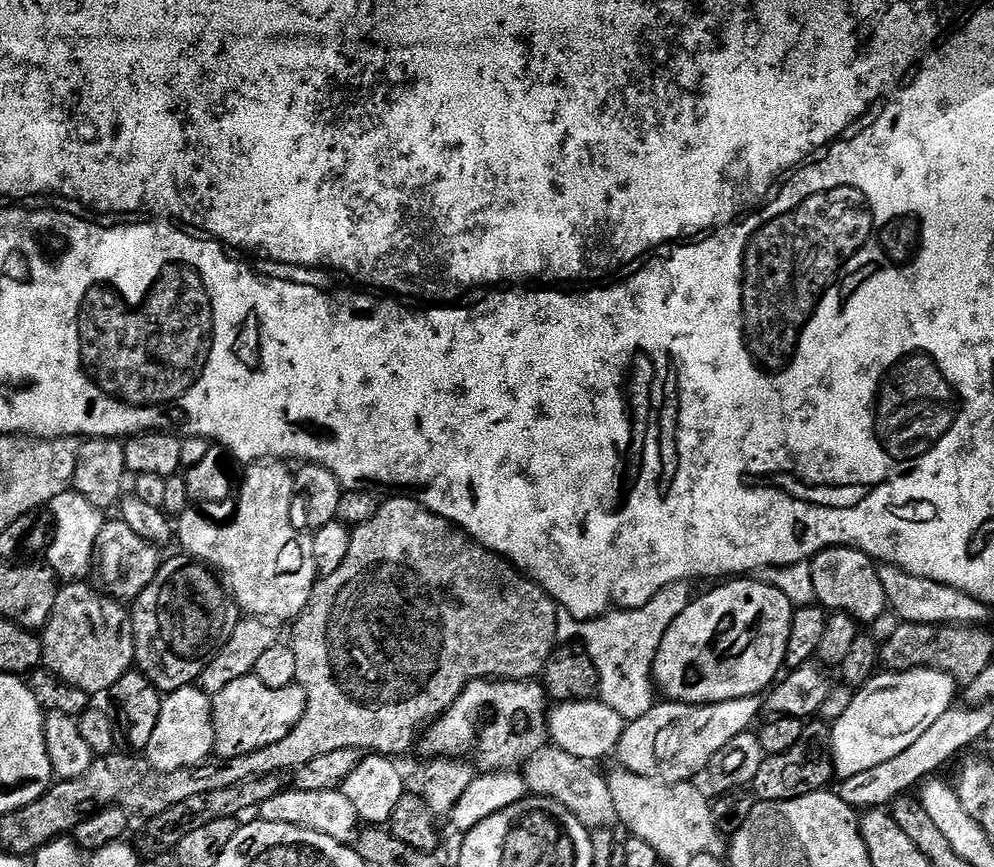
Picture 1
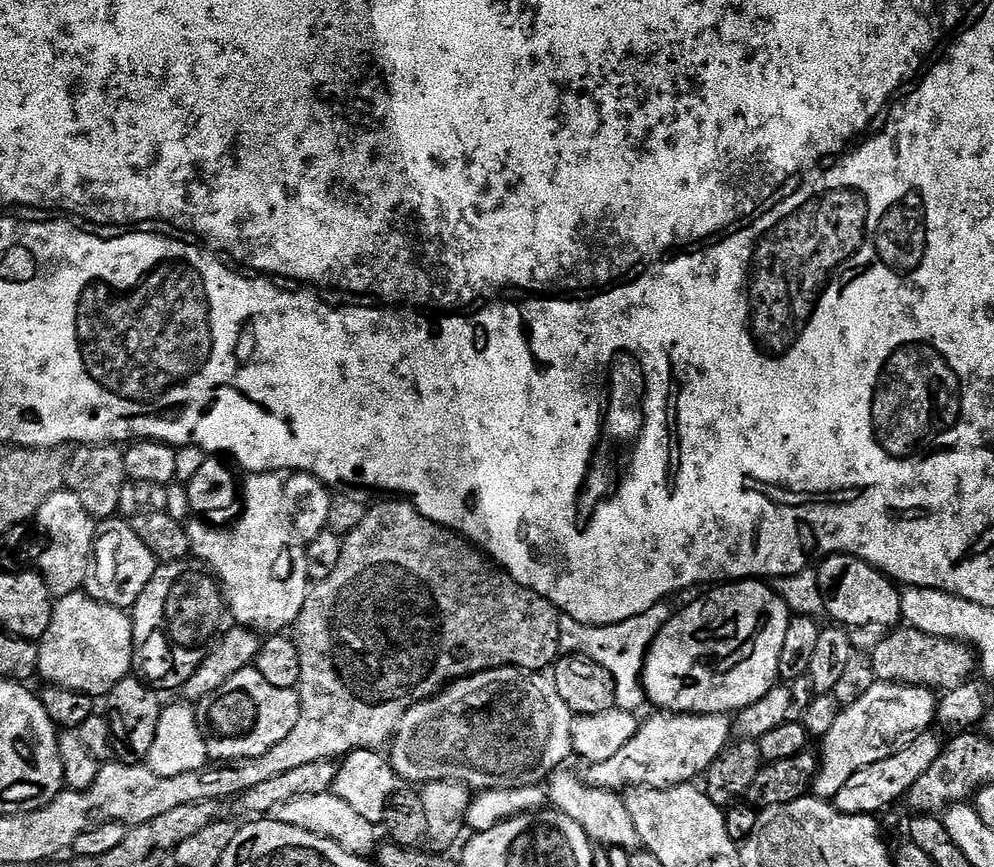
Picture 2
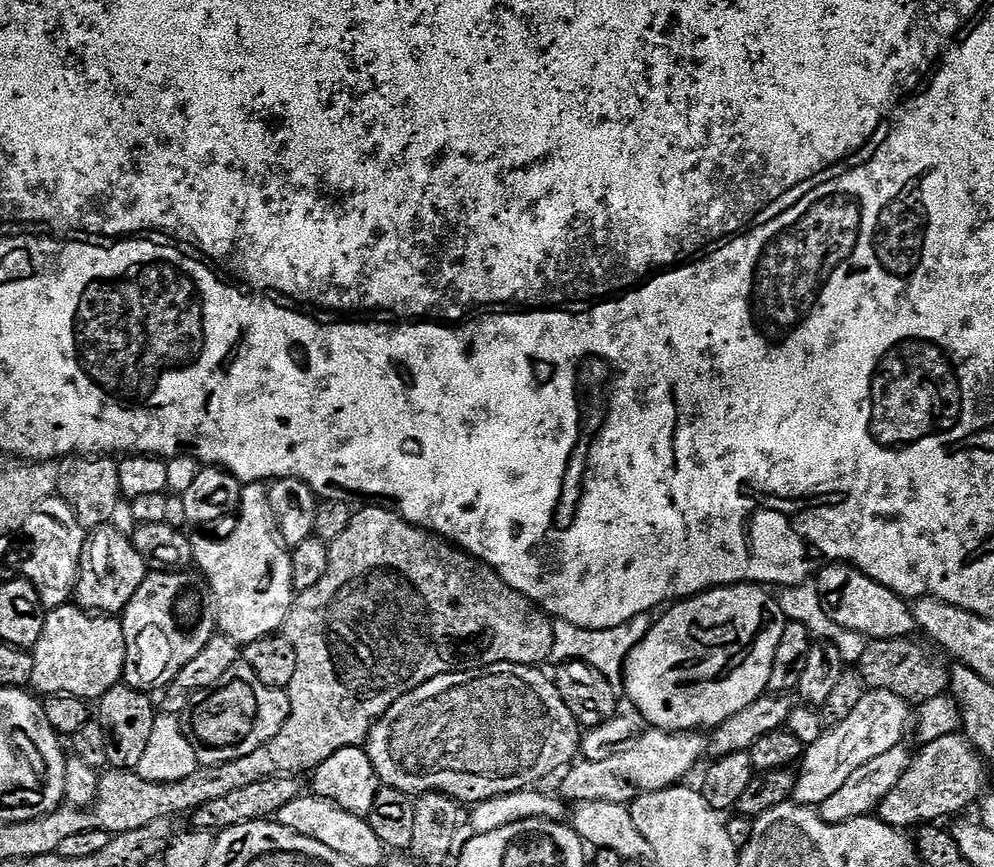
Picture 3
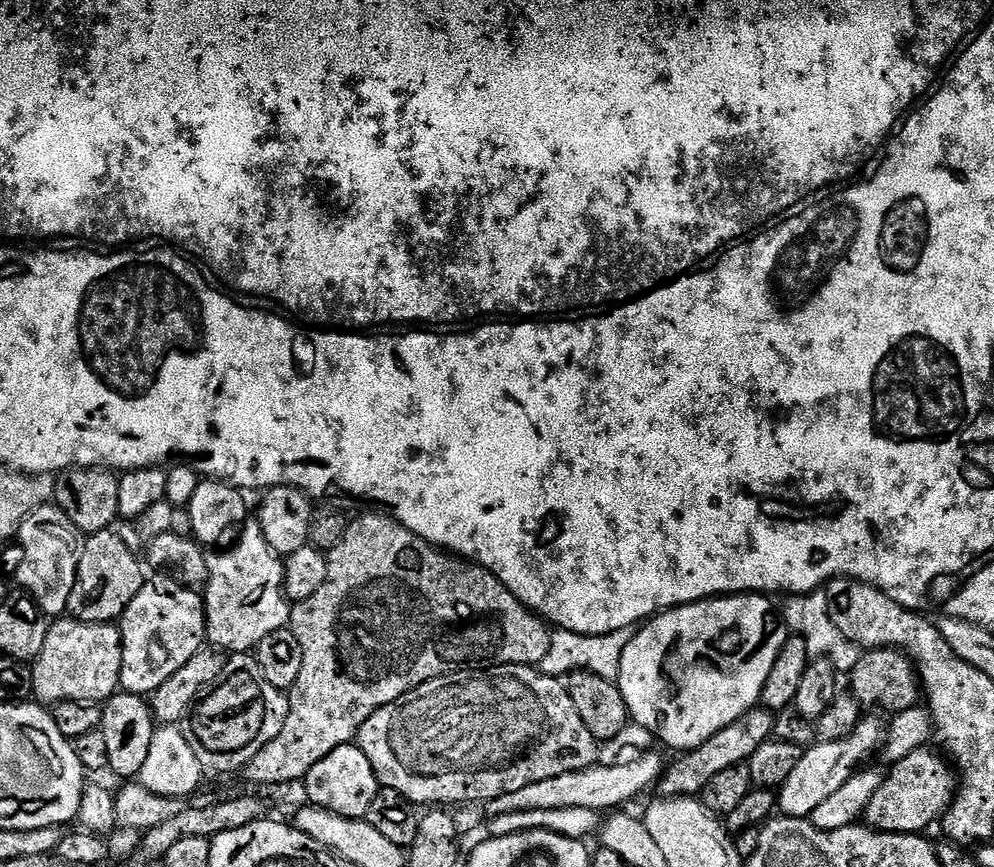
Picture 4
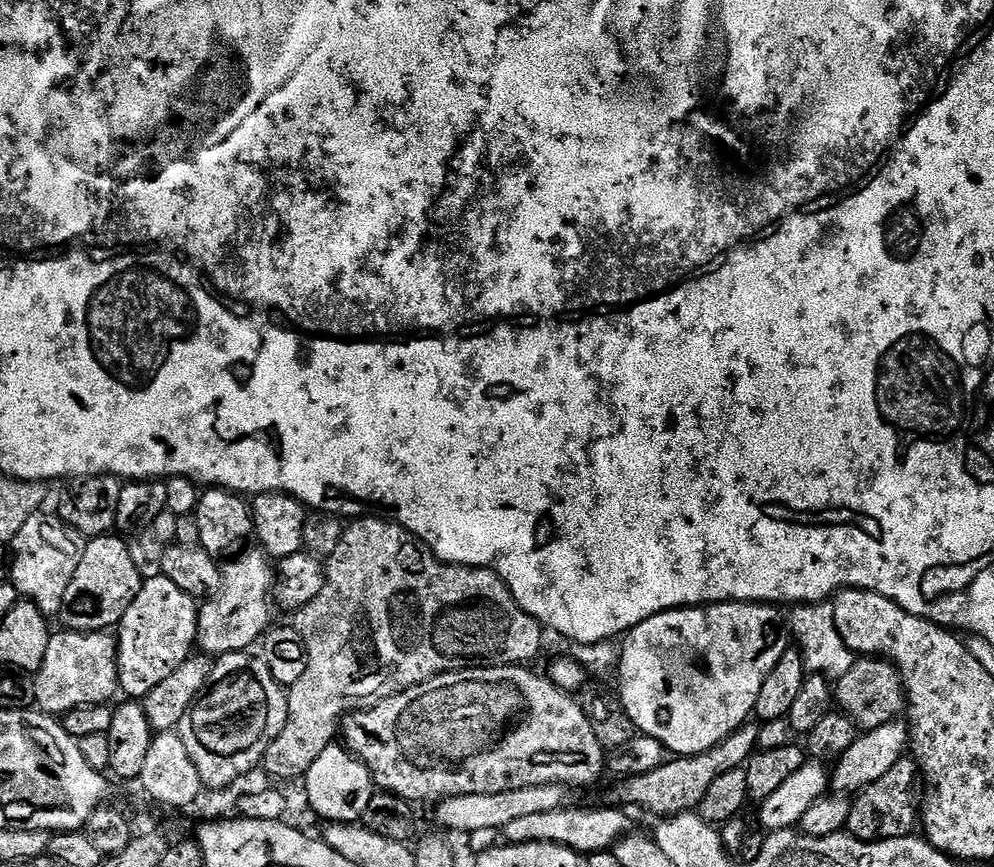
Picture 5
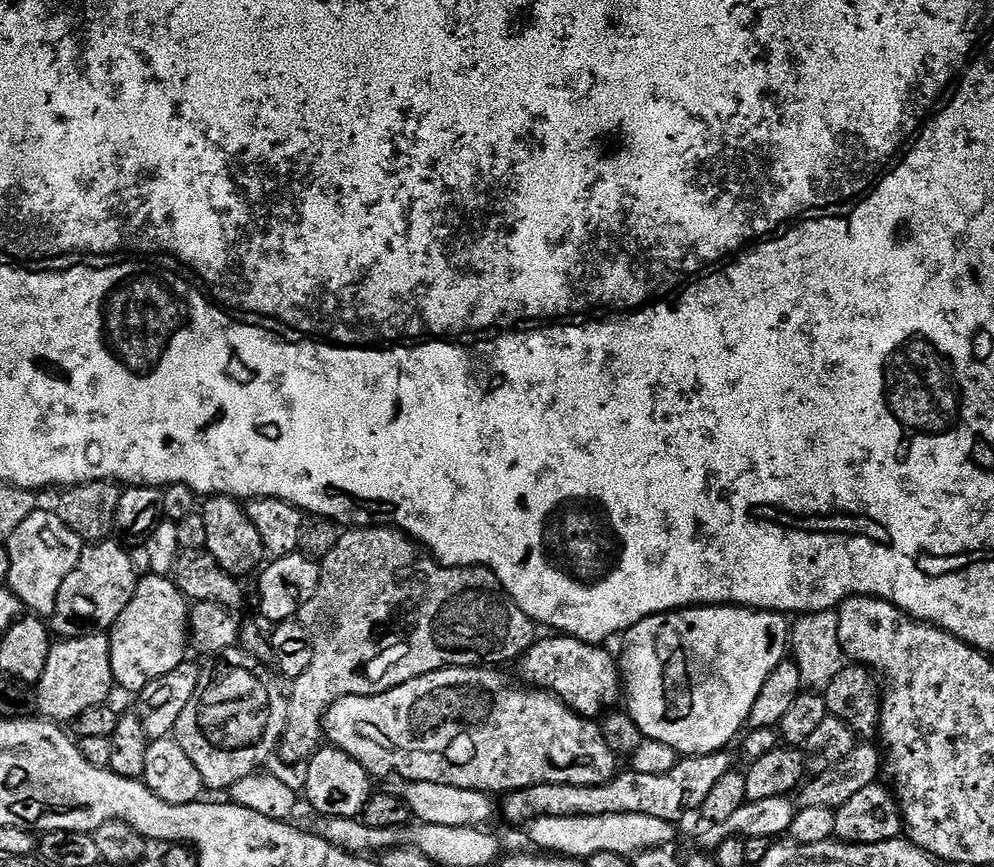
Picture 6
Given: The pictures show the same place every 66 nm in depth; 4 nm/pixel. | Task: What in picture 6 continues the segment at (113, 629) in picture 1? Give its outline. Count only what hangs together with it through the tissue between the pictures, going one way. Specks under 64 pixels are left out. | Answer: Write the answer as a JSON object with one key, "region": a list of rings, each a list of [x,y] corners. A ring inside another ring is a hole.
{"region":[[[79,636],[73,640],[57,639],[46,658],[46,670],[34,688],[39,715],[60,726],[71,725],[86,710],[99,708],[109,703],[108,695],[114,692],[110,670],[110,646],[108,636]]]}

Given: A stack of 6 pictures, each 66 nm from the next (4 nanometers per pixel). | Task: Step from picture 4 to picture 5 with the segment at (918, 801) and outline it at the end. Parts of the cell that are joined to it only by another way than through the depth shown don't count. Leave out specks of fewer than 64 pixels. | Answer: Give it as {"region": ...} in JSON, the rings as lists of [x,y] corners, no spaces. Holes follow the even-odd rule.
{"region":[[[903,758],[878,781],[861,789],[851,801],[847,835],[869,842],[913,835],[922,816],[918,796],[916,800],[916,780],[918,781],[918,769],[915,759]]]}

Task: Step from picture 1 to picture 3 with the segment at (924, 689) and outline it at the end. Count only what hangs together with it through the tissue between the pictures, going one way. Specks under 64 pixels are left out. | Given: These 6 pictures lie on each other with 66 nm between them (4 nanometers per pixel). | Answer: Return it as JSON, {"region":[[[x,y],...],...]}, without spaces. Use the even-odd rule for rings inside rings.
{"region":[[[873,688],[865,691],[862,702],[845,720],[833,723],[824,730],[821,737],[807,745],[804,759],[798,768],[795,803],[819,806],[832,794],[836,794],[854,770],[870,762],[886,751],[905,743],[904,735],[909,735],[914,720],[914,708],[909,701],[890,690]]]}

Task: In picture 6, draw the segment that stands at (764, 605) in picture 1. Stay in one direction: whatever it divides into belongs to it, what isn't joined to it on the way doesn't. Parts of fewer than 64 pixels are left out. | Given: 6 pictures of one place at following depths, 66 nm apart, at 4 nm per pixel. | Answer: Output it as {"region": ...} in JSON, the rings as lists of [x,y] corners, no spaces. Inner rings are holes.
{"region":[[[693,606],[675,612],[662,612],[658,616],[647,616],[645,620],[629,628],[623,637],[624,653],[618,656],[618,667],[622,673],[623,695],[628,695],[626,711],[635,731],[640,731],[651,743],[663,744],[665,748],[671,748],[673,752],[685,757],[708,756],[711,752],[725,751],[729,747],[728,743],[736,735],[741,735],[740,727],[743,729],[747,725],[750,706],[754,706],[754,698],[758,698],[766,678],[770,678],[772,671],[786,658],[790,648],[790,624],[784,620],[787,619],[777,612],[762,612],[743,606]]]}

